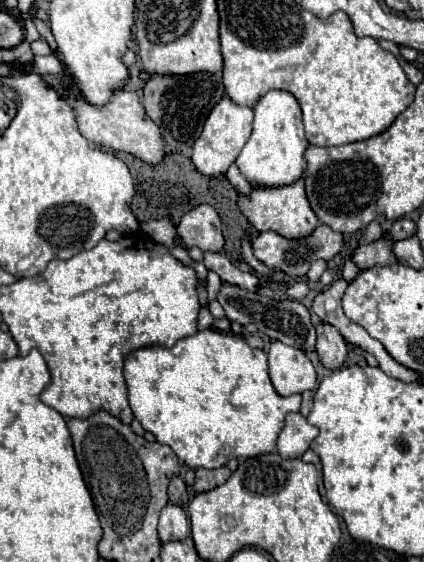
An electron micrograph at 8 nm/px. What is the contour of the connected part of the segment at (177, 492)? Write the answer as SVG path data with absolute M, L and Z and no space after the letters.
M173 476L171 482L169 482L169 502L171 504L179 504L179 506L187 506L187 488L185 488L185 482L183 478L179 476Z

